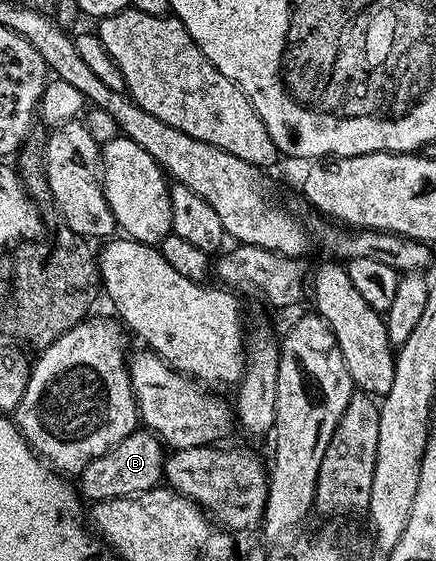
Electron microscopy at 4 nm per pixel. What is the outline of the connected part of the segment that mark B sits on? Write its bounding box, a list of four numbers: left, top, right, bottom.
[77,428,165,502]

